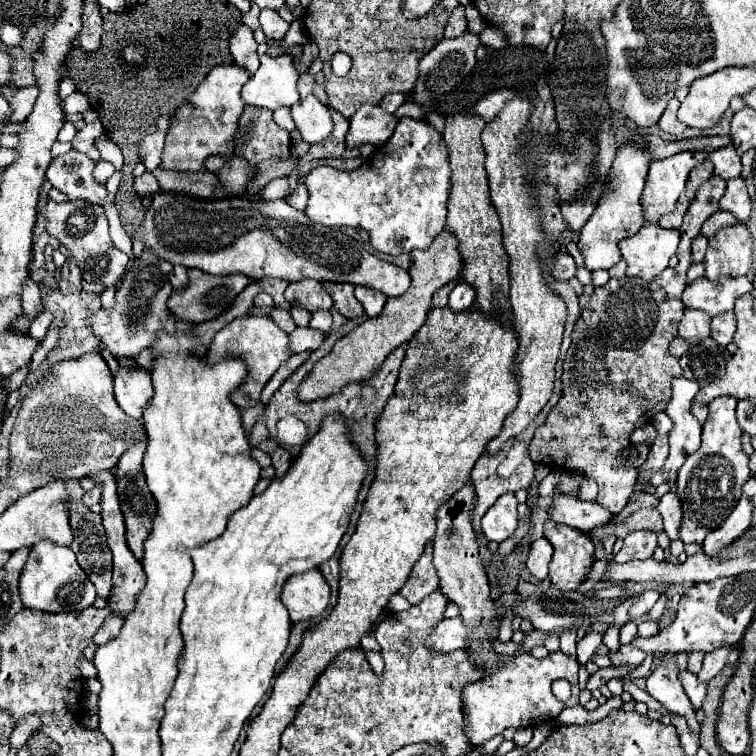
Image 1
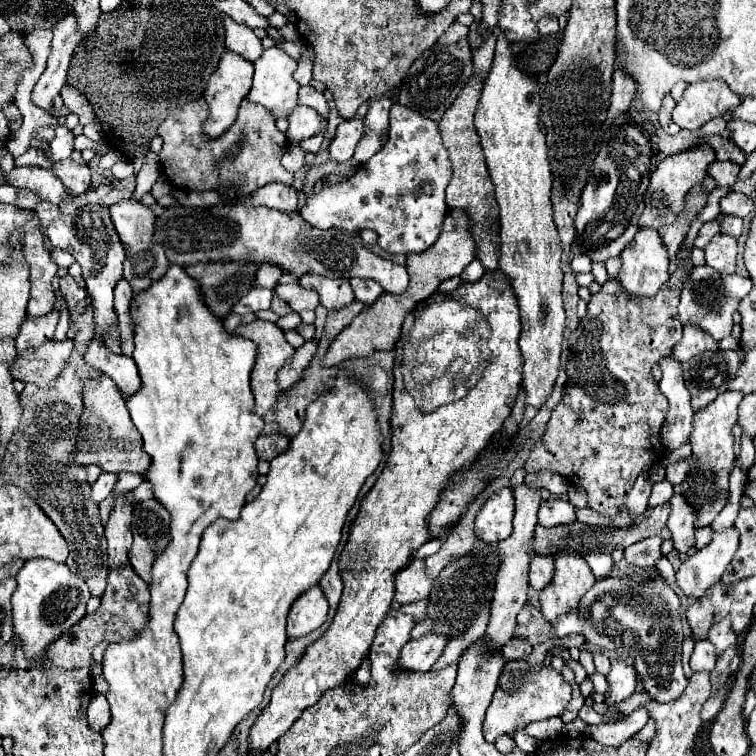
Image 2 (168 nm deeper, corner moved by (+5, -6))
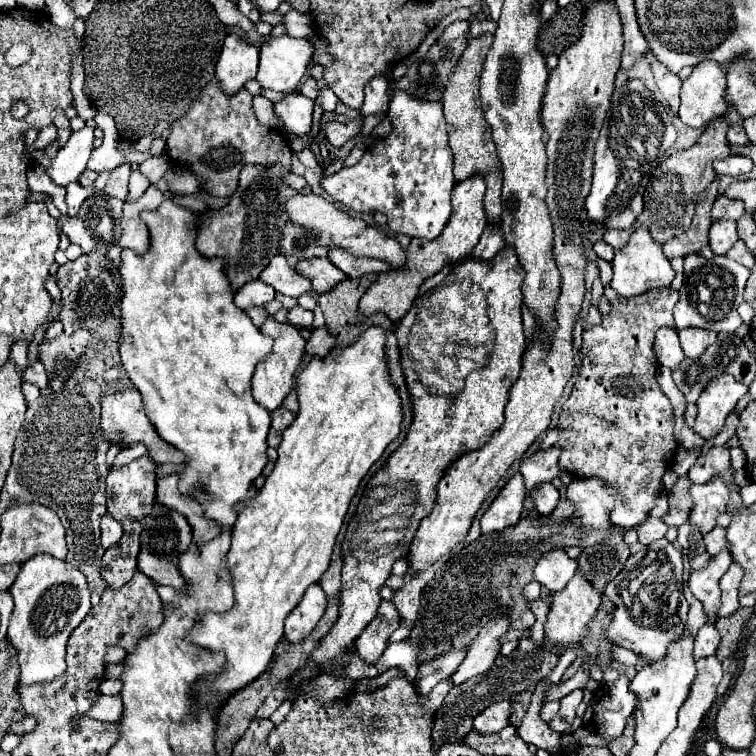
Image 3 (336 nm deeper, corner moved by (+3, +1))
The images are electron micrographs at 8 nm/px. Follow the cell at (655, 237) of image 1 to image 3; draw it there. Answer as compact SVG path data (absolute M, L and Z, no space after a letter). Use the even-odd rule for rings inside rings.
M639 226L629 242L625 244L625 248L621 250L615 250L615 258L611 262L613 266L613 280L611 280L611 288L619 294L619 296L625 296L625 298L631 298L631 296L639 296L643 292L647 292L649 288L669 288L673 278L675 278L675 272L667 260L667 256L663 254L661 250L661 244L657 244L649 230L645 230L643 226Z

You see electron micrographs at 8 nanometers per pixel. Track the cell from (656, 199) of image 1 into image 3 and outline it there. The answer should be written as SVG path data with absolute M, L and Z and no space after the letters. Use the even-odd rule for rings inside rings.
M723 118L711 120L709 126L705 128L705 132L701 134L701 138L691 148L671 154L653 172L651 182L645 190L645 198L643 198L645 208L643 208L641 216L637 218L637 224L649 228L655 242L663 244L665 240L677 236L677 232L685 232L689 228L691 218L693 218L693 206L695 206L699 192L703 192L717 178L717 174L711 166L713 160L727 158L731 154L729 142L725 138L727 130L729 130L729 124Z

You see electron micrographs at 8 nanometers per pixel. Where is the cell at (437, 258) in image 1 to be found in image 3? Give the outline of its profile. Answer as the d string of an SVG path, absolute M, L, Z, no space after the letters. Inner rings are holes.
M481 176L469 178L461 184L457 184L453 190L453 196L451 196L453 212L451 212L449 224L445 226L441 236L437 236L437 240L431 240L431 242L413 238L407 248L405 268L385 272L369 286L369 290L363 294L361 302L359 302L359 310L357 310L359 316L367 318L373 314L385 314L391 322L399 322L409 312L413 300L419 294L419 286L427 278L441 272L441 268L445 264L457 264L461 260L467 260L469 252L479 242L479 238L487 226L487 218L485 218L485 210L483 210L483 194L485 194L485 182L481 180Z

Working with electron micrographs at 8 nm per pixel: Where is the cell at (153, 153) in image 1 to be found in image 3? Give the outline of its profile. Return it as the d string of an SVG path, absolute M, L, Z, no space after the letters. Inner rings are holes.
M135 170L135 172L131 172L131 178L129 178L129 200L137 200L147 188L149 188L149 180L147 180L147 176L145 174L141 174L139 170Z

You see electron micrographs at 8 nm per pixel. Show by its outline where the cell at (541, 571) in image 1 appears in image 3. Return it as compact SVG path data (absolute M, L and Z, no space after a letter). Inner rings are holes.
M551 550L543 554L535 564L535 580L549 588L551 592L557 592L565 588L565 584L571 580L571 576L577 570L577 562L567 556L565 550Z

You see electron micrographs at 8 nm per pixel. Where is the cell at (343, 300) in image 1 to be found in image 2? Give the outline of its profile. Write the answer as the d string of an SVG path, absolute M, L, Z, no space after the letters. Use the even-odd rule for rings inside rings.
M303 275L299 285L305 289L313 289L321 297L321 305L325 309L341 309L349 305L355 297L347 279L327 279L321 275Z

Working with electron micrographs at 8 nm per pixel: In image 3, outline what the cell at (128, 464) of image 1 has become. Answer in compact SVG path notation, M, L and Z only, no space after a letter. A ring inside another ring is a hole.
M107 512L101 518L101 540L103 540L103 546L109 548L109 546L117 544L121 536L123 536L123 526Z

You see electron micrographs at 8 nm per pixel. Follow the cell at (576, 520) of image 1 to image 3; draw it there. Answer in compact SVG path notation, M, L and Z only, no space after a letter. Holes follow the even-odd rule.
M541 484L541 488L537 488L537 492L533 492L533 498L535 498L535 506L537 506L537 512L541 516L549 516L557 504L559 504L559 492L557 488L553 488L553 484Z

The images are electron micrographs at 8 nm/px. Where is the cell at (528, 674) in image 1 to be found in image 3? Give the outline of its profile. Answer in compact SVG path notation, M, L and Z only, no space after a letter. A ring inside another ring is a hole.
M501 700L501 702L487 706L481 714L475 716L473 728L477 732L485 732L485 734L495 734L495 732L503 730L509 724L509 718L513 714L513 706L515 704L511 700Z

